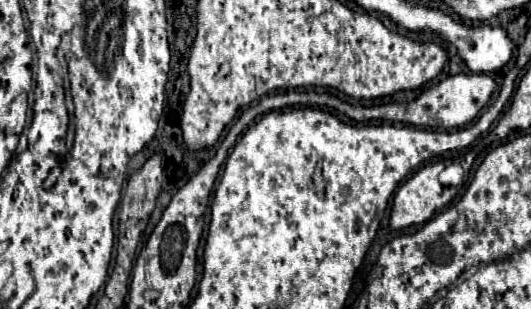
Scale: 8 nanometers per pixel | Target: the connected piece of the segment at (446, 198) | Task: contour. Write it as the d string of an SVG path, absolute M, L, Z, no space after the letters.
M430 163L416 171L394 195L390 225L392 229L402 229L408 225L426 223L436 209L446 207L454 195L456 187L444 187L438 179L444 163Z

